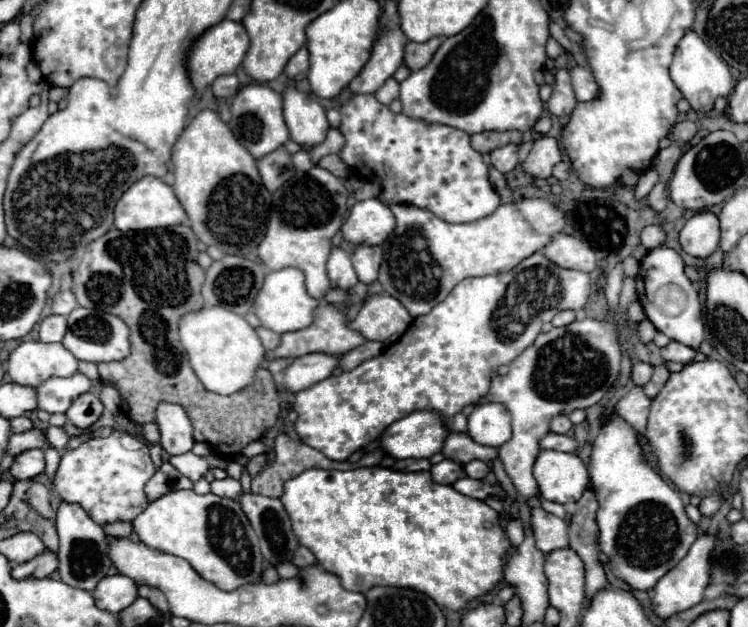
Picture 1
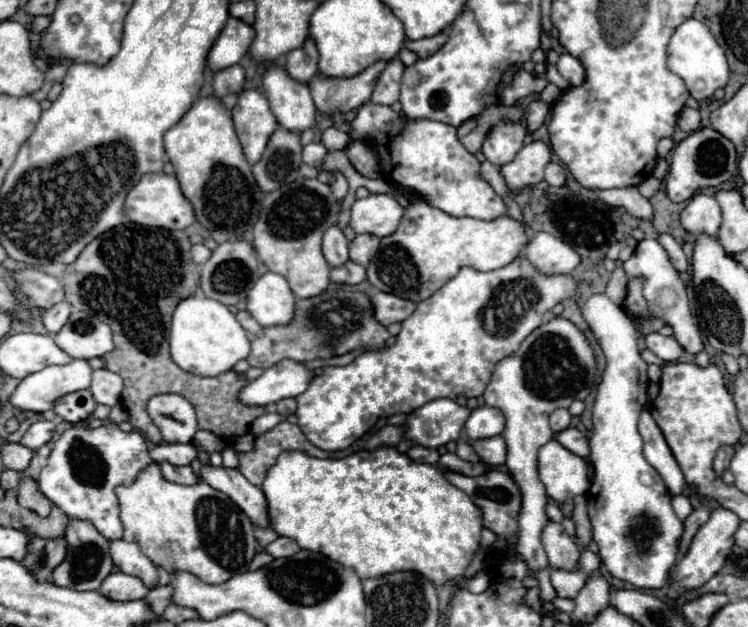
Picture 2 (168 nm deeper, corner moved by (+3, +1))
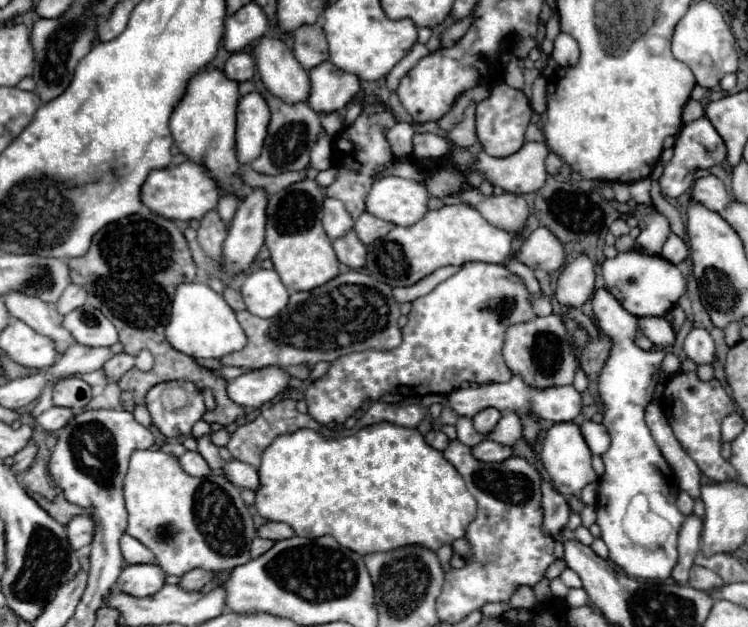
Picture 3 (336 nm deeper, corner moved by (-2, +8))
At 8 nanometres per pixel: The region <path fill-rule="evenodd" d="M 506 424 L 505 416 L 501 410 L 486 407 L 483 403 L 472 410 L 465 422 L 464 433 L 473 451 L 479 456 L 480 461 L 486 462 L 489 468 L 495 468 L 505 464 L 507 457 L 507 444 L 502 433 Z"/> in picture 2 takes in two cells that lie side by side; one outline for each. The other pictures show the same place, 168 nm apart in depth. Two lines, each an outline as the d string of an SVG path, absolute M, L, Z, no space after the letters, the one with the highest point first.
M483 403L472 410L471 415L465 422L464 433L466 439L479 440L491 438L502 434L506 420L501 410L486 407Z
M502 434L479 440L468 439L468 442L479 456L480 461L486 462L489 468L505 464L507 444Z

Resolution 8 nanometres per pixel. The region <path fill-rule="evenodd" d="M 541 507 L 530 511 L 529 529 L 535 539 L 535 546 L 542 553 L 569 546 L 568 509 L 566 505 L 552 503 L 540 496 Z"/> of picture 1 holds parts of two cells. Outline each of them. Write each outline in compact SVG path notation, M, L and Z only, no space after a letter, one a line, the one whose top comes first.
M540 496L540 503L541 509L544 509L544 511L547 511L552 515L556 515L556 517L559 517L560 519L568 519L569 511L568 509L564 511L566 505L560 505L560 503L552 503L552 501L543 499L542 496Z
M534 507L530 514L529 529L538 550L547 554L569 546L568 519L560 519L541 507Z

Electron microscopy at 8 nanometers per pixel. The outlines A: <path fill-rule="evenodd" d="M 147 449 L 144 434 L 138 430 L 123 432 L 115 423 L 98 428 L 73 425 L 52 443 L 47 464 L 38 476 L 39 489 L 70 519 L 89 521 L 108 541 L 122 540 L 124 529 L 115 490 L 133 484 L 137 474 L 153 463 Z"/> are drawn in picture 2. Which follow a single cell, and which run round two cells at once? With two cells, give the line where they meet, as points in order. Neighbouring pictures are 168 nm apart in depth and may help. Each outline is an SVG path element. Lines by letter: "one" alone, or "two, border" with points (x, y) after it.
A: one

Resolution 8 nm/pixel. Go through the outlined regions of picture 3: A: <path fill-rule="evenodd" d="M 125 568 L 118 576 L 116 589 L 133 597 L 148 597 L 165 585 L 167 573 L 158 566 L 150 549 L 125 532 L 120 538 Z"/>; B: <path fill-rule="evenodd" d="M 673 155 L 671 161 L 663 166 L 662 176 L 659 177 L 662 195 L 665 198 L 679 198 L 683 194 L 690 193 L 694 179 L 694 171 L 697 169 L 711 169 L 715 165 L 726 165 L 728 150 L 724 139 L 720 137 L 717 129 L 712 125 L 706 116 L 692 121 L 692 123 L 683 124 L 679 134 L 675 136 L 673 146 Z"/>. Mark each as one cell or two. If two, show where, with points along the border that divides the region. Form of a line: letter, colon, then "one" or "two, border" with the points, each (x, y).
A: two, border (157, 564), (137, 563), (126, 565)
B: one

